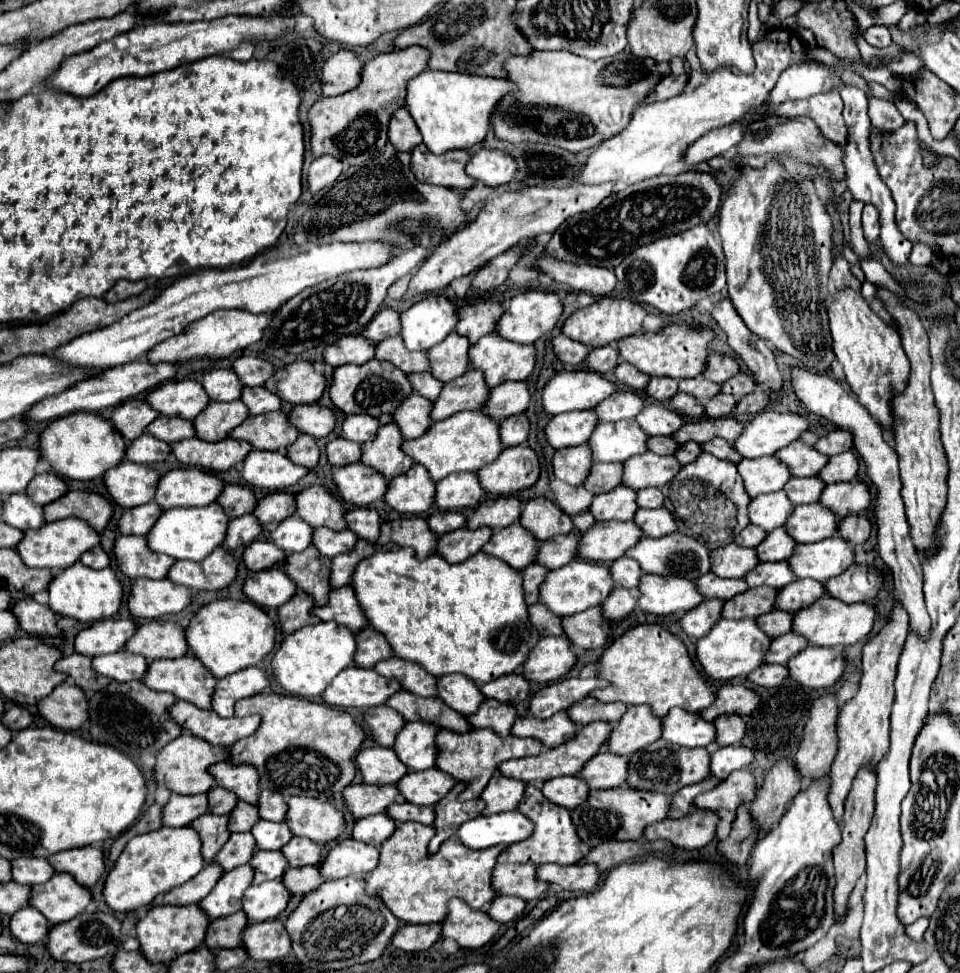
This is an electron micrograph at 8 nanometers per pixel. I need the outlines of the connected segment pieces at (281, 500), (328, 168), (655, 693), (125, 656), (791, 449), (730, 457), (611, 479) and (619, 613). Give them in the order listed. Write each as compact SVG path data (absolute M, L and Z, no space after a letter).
M268 493L254 507L254 517L262 527L276 525L290 515L294 515L294 495L290 493Z
M322 155L312 161L310 171L308 171L308 185L310 191L316 193L328 185L332 185L342 173L342 161L330 155Z
M638 625L628 629L604 649L596 667L598 679L610 683L592 693L592 697L602 703L646 703L656 717L664 717L672 707L698 713L714 701L714 693L708 689L706 679L694 669L686 647L660 625Z
M116 651L110 655L100 655L92 659L92 669L98 675L104 675L114 681L132 681L140 679L138 675L146 673L148 661L140 655L128 653L128 651Z
M794 441L788 447L780 449L776 457L788 467L790 475L794 477L816 475L818 469L822 469L822 465L828 461L828 457L822 457L822 453L818 453L814 447L808 447L800 441Z
M712 439L708 443L702 443L700 447L702 447L702 451L712 453L718 459L726 459L726 461L732 461L732 463L738 463L742 459L738 453L734 453L734 449L726 441L720 441L720 439Z
M594 463L590 467L590 473L588 473L586 481L582 483L582 487L586 491L590 491L592 495L600 495L600 493L606 493L606 491L618 487L620 477L622 477L622 465Z
M616 587L614 591L610 591L610 597L606 597L600 603L602 617L606 617L610 621L622 619L636 609L636 601L638 601L638 589L634 589L634 587L632 589Z

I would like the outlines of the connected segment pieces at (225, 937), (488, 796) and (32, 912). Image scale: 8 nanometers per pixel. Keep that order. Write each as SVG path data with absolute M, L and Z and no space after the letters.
M242 911L230 915L230 917L220 917L210 921L204 945L216 943L216 947L208 947L210 951L214 949L224 949L224 947L236 947L234 943L240 943L242 929L246 927L246 915Z
M496 773L488 781L486 789L480 795L480 799L486 803L482 815L494 815L494 813L516 809L518 801L522 799L524 787L526 787L526 783L514 781L514 779L506 779L500 773Z
M24 905L10 917L8 929L16 941L30 945L30 943L42 943L46 939L48 923L34 907Z

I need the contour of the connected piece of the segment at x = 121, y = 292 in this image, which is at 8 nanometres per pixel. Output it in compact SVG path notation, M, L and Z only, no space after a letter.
M118 281L118 283L114 285L114 289L110 289L110 291L104 295L104 301L108 301L108 303L118 303L118 301L122 301L122 299L128 299L128 297L132 297L132 295L142 293L146 287L148 287L146 281L138 281L138 283Z

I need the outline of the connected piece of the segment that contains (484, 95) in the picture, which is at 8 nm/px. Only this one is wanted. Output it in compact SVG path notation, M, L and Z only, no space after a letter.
M446 71L420 73L408 83L406 107L424 137L424 145L432 153L446 153L452 149L470 149L472 145L482 143L490 131L490 119L496 113L498 103L514 91L516 85L508 79Z

